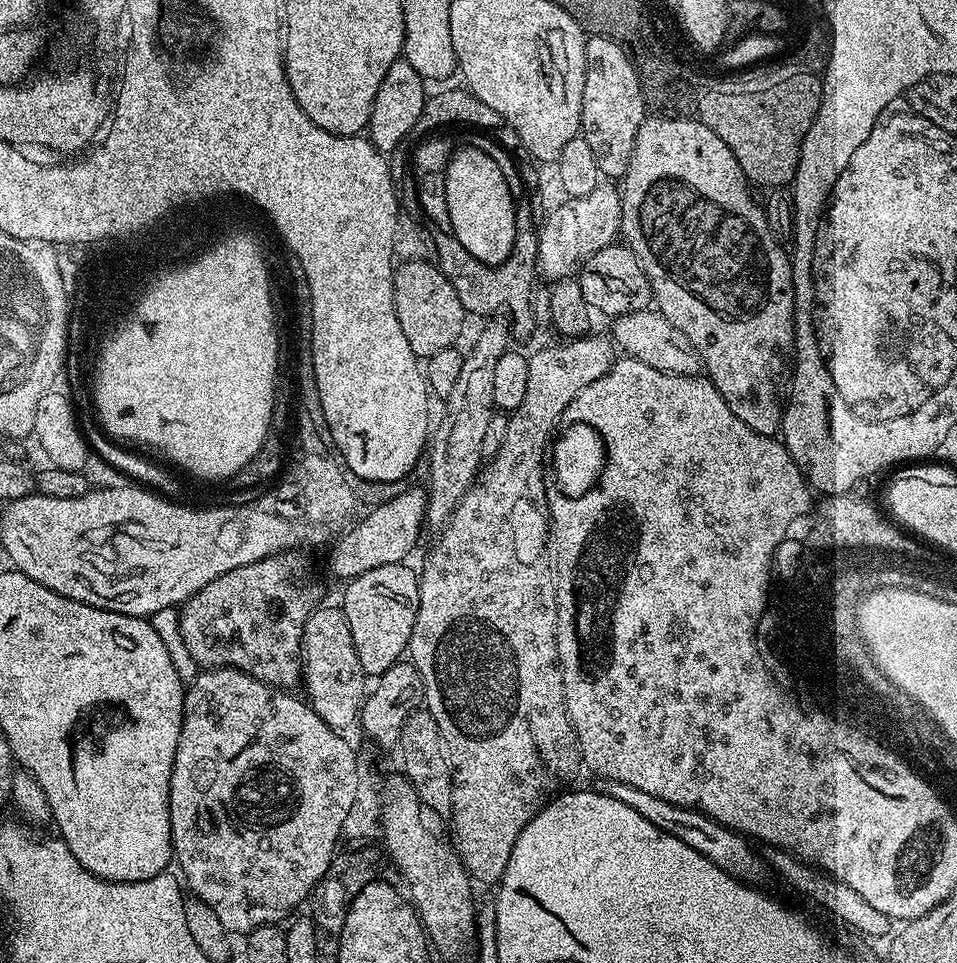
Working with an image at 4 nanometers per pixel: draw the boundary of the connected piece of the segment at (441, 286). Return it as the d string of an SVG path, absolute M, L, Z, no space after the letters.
M410 264L400 272L397 281L397 306L399 307L400 323L403 324L404 334L407 332L416 332L416 328L422 328L422 336L410 336L406 334L406 342L410 342L410 350L418 358L427 358L438 354L438 350L446 350L453 347L457 339L457 333L460 333L460 307L453 296L450 284L446 284L445 280L441 280L442 274L436 275L431 268L426 268L421 264Z

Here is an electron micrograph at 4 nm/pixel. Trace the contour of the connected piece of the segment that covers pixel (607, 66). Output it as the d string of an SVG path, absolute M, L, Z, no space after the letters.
M589 35L584 42L586 70L582 86L580 130L590 145L601 177L623 178L630 166L632 136L640 120L640 97L635 76L622 55L622 46L610 37Z

